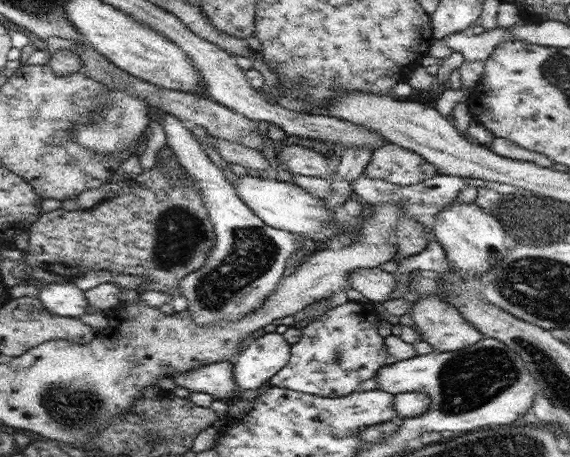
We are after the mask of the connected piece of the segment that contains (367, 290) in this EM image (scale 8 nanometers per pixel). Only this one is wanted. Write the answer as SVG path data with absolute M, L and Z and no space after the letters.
M361 267L349 273L349 285L371 303L385 303L389 301L391 291L397 287L397 279L393 273L381 267Z

